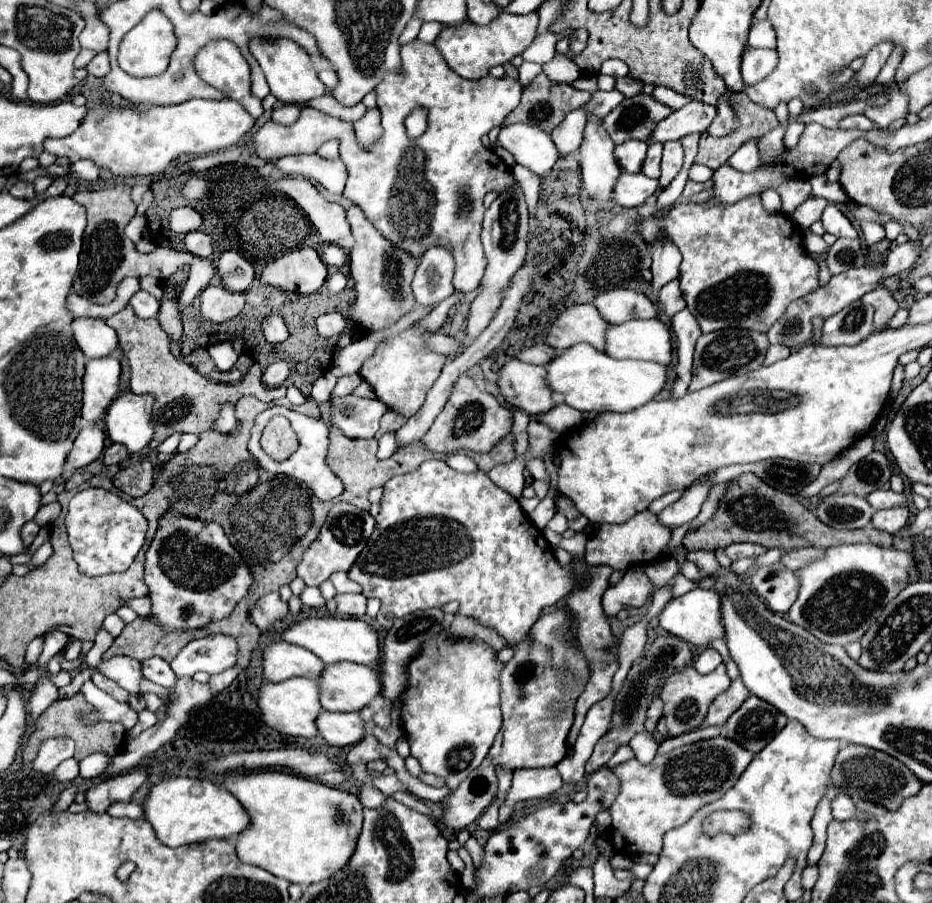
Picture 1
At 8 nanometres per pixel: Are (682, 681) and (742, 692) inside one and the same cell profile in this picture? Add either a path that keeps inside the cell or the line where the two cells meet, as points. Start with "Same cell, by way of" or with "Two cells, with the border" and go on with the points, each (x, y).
Two cells, with the border (699, 728), (707, 715), (709, 706), (715, 701), (717, 696), (720, 696), (729, 689), (732, 681)

